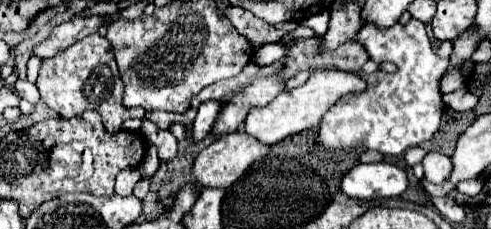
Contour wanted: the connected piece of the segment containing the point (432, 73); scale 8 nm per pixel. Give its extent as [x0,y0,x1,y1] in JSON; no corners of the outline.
[317,18,449,156]

